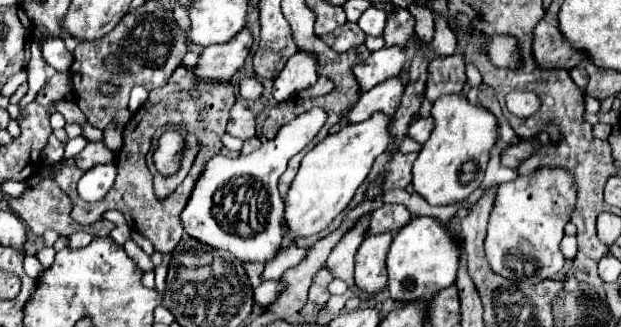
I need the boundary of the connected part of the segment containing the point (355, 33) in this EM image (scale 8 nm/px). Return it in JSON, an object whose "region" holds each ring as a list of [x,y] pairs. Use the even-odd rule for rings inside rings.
{"region":[[[346,23],[338,29],[334,29],[334,33],[326,33],[324,37],[320,37],[328,47],[332,47],[338,53],[350,51],[356,45],[364,43],[364,31],[356,25],[356,23]]]}

